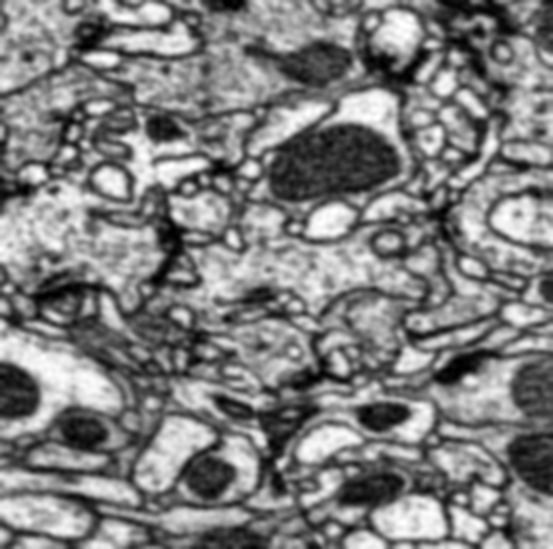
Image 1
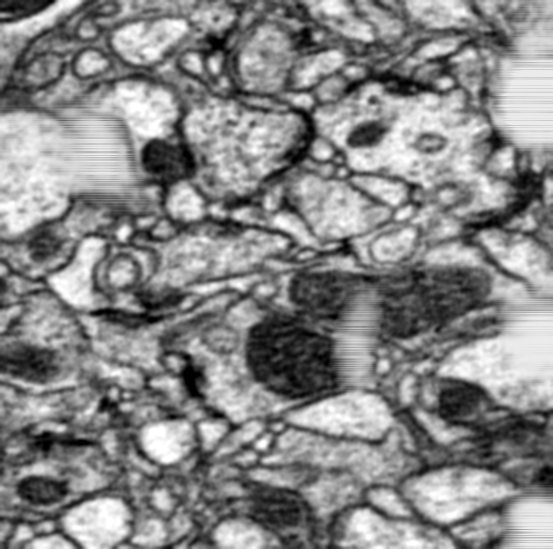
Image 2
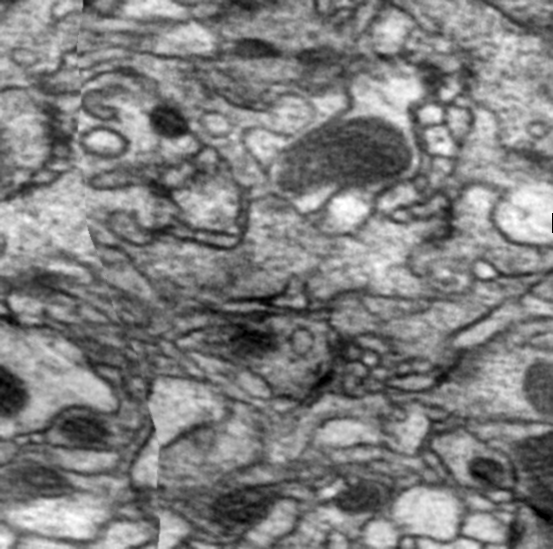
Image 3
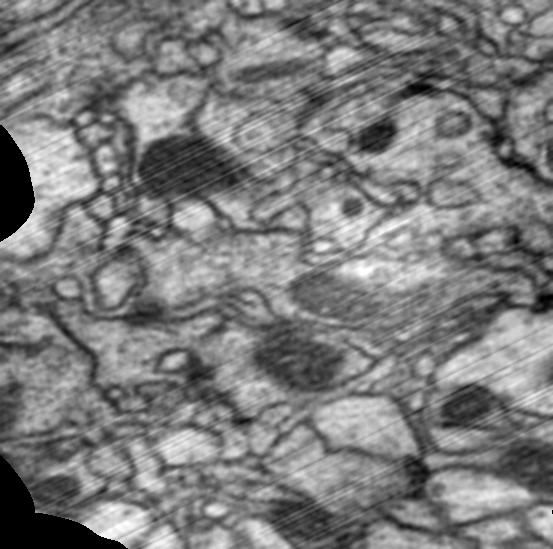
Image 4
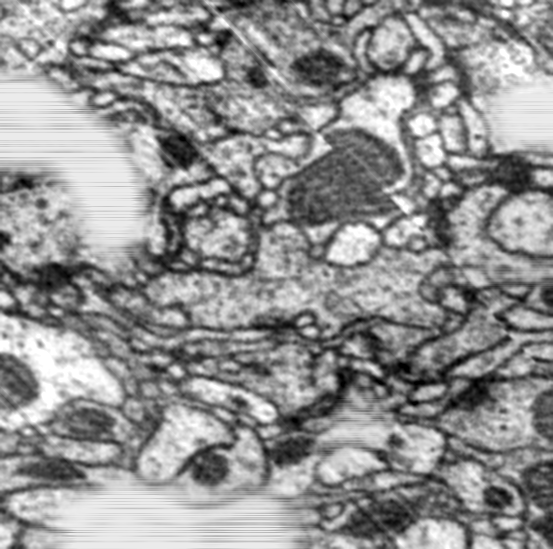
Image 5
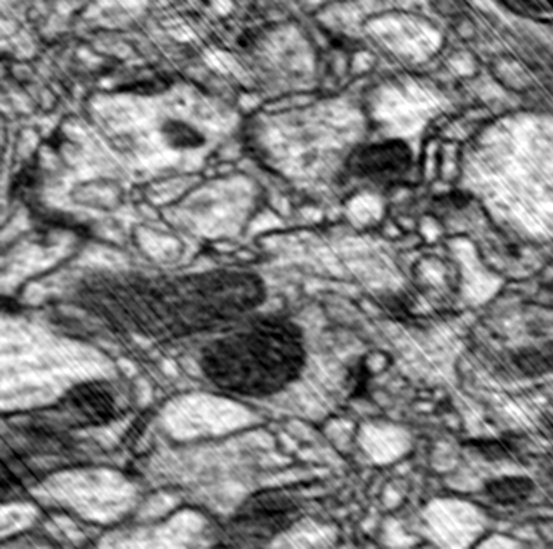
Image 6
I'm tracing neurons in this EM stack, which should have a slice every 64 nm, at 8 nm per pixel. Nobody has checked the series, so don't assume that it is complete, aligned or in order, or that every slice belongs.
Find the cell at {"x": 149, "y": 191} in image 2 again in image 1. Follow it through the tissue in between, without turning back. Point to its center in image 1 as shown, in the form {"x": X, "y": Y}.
{"x": 382, "y": 209}

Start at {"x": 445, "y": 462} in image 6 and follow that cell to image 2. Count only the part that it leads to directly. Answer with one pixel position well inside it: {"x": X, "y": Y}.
{"x": 109, "y": 441}

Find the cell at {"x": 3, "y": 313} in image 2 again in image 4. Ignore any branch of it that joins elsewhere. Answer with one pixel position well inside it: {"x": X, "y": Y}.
{"x": 37, "y": 328}

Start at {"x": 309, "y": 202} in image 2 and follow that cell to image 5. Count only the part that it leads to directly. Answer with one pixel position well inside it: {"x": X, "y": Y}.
{"x": 223, "y": 235}

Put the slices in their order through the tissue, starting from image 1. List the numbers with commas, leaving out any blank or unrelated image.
1, 5, 3, 4, 6, 2

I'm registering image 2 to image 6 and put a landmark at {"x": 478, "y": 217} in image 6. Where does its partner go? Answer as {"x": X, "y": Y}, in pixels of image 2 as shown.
{"x": 74, "y": 217}

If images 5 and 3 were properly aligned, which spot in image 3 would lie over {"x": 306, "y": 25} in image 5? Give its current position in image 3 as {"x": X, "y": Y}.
{"x": 313, "y": 15}

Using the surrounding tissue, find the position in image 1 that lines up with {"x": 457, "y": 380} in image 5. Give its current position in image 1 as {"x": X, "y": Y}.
{"x": 440, "y": 354}

